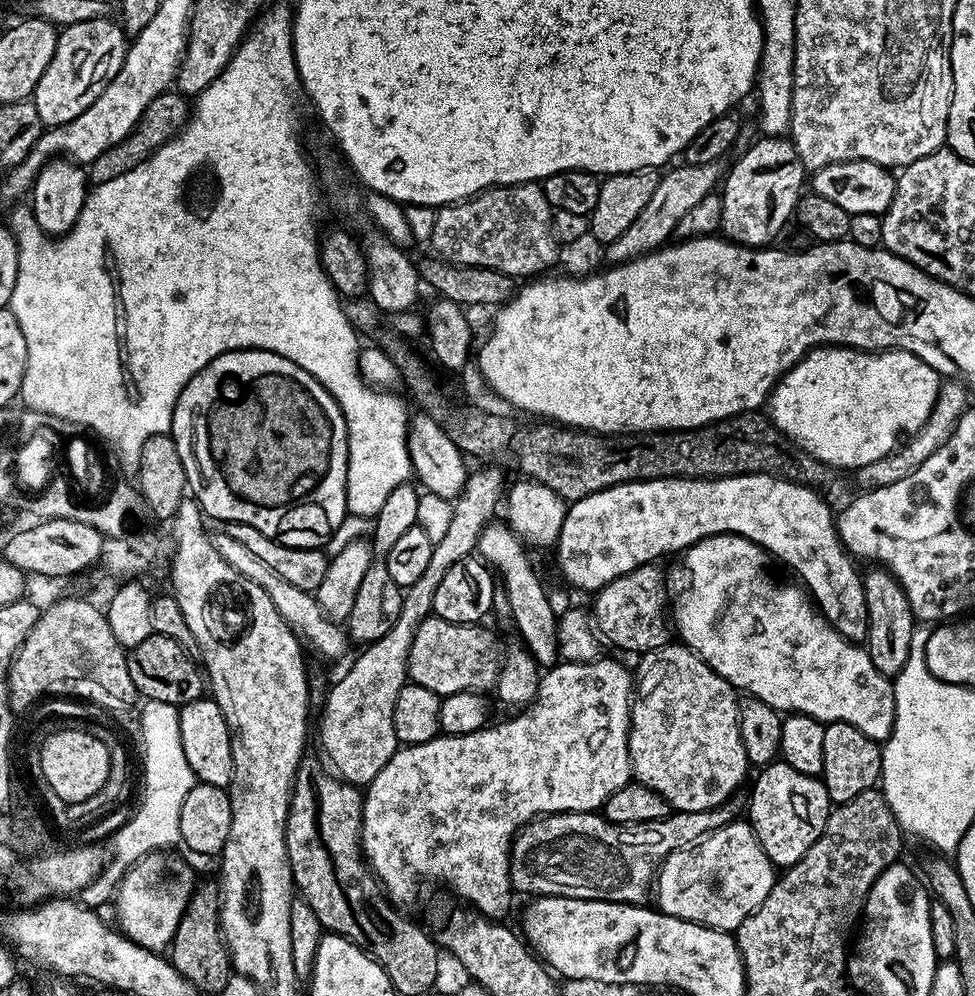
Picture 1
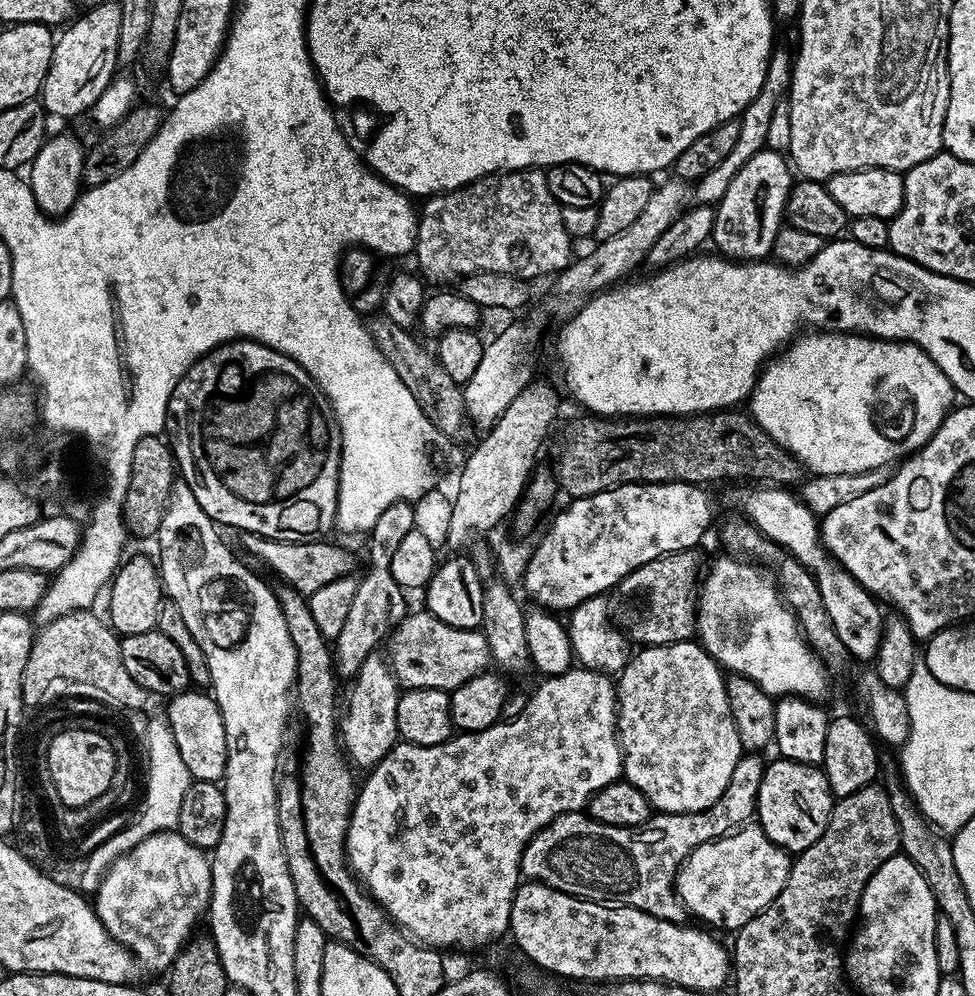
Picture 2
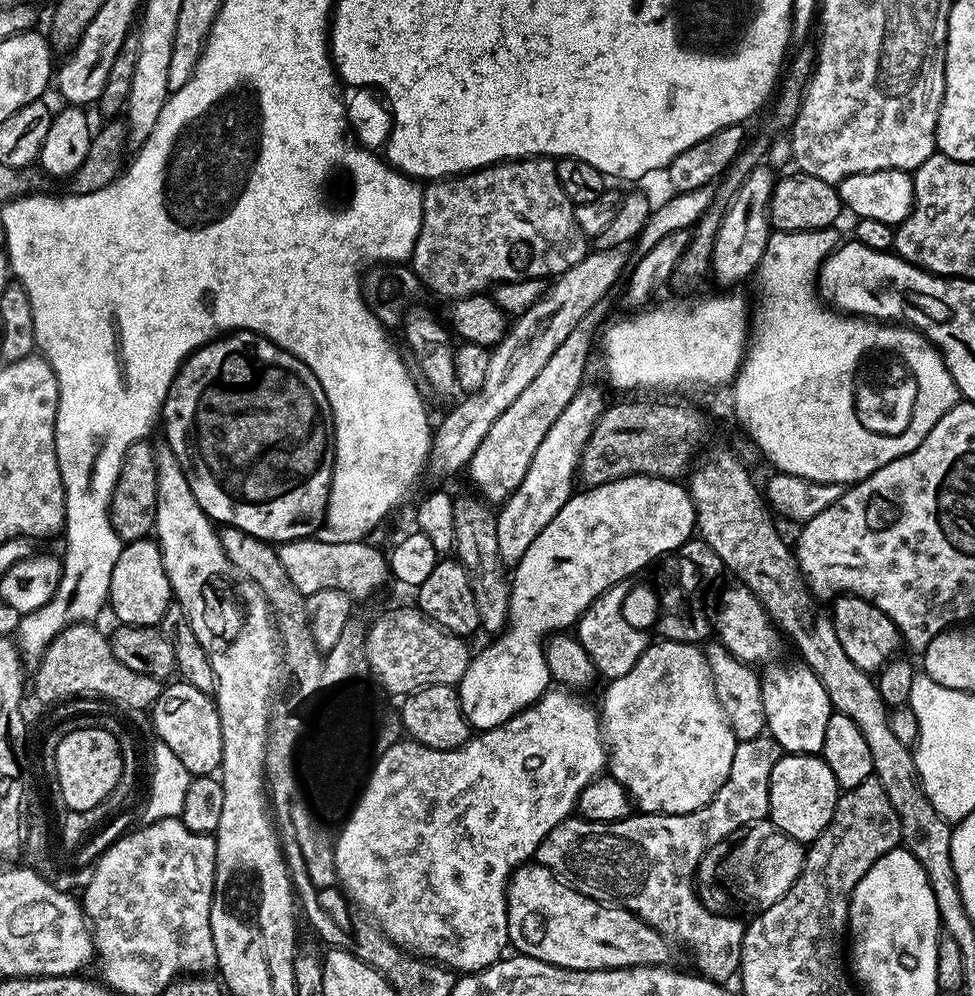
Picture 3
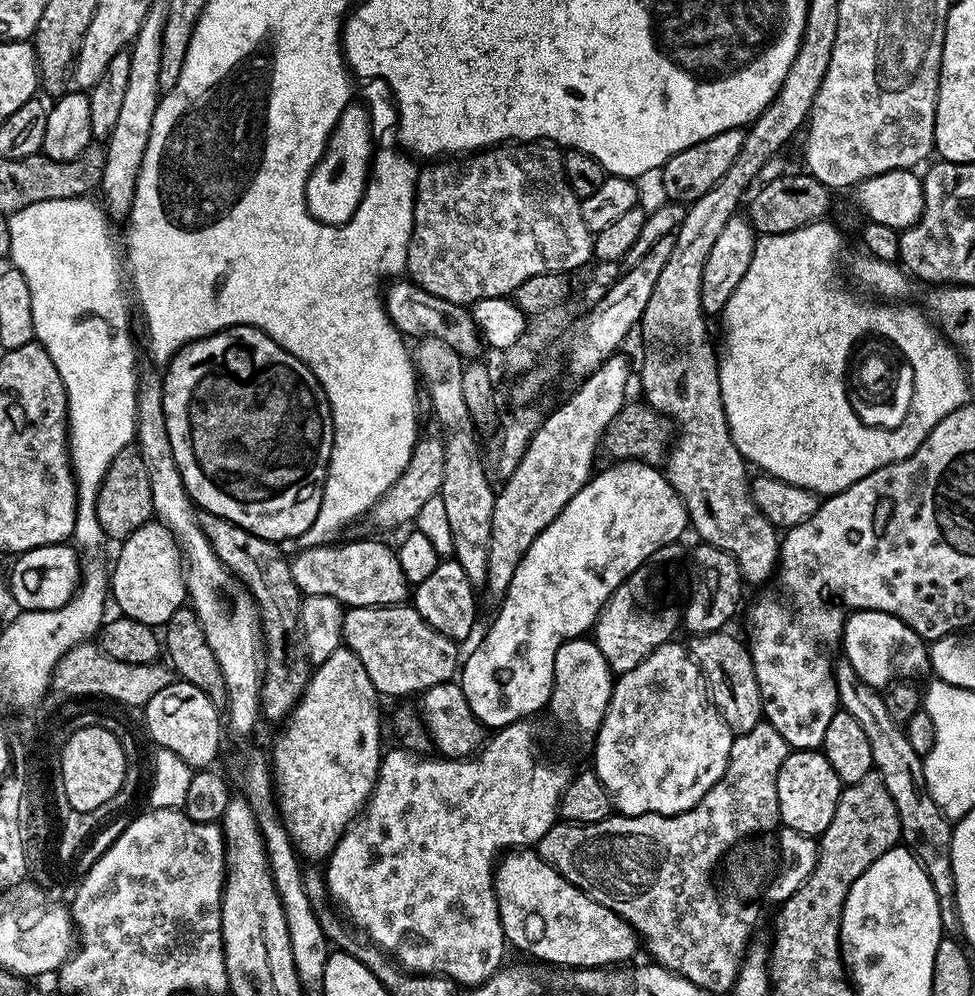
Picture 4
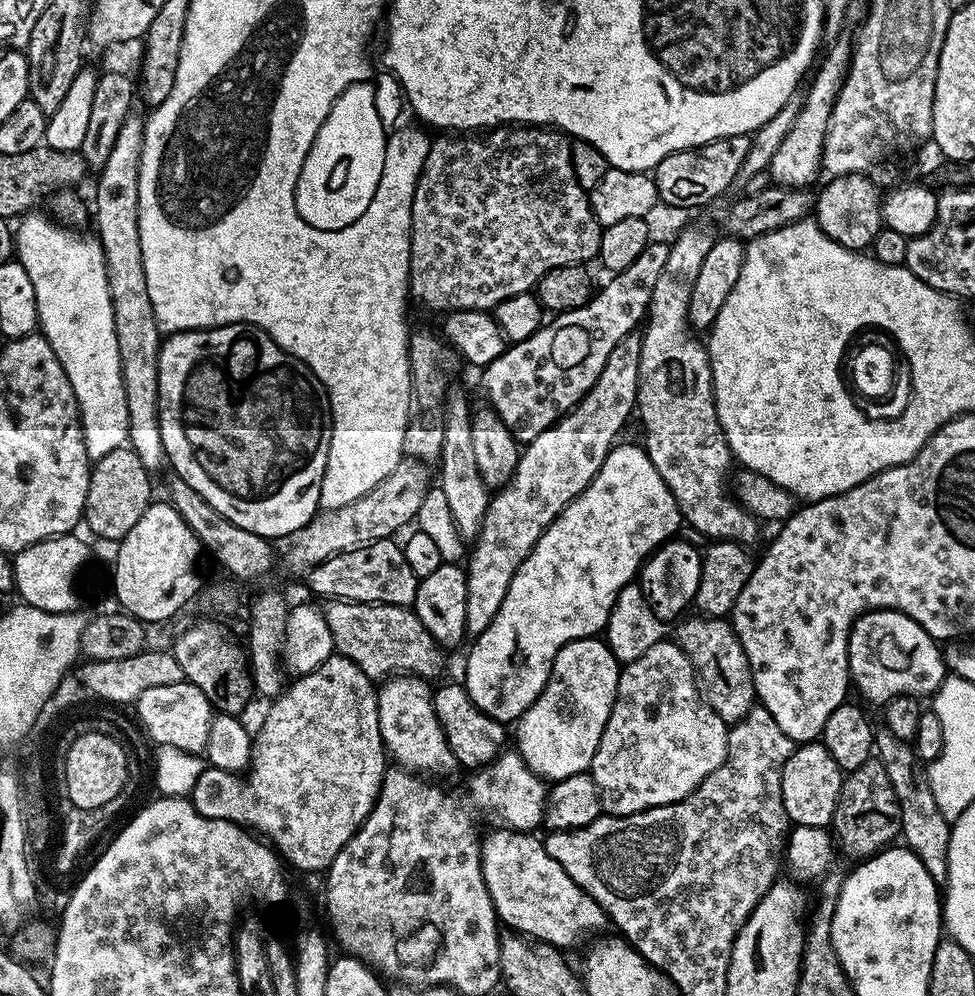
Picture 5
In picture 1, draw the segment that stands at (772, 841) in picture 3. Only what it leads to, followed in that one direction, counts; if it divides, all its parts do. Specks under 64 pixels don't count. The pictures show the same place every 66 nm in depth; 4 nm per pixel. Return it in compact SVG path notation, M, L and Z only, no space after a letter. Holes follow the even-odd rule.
M737 818L731 824L723 824L721 828L716 828L697 840L695 844L679 848L665 858L654 877L655 907L674 918L705 924L707 928L717 928L719 932L735 933L736 927L756 912L758 906L762 906L762 902L766 902L766 894L770 894L777 879L778 869L762 850L751 823Z

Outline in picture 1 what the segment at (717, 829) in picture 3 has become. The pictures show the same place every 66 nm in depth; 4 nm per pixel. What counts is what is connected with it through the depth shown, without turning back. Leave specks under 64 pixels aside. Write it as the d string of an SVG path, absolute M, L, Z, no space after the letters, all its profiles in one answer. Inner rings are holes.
M725 802L719 808L711 808L709 812L677 812L664 817L663 820L651 820L645 824L612 824L605 820L603 815L596 812L553 812L545 814L537 819L530 821L524 825L516 834L516 839L512 842L512 851L509 855L510 862L510 878L512 879L512 887L517 893L532 892L533 897L537 896L569 896L570 898L578 898L579 900L613 900L615 904L639 904L645 903L644 895L649 895L650 885L653 883L654 877L660 870L665 858L676 852L679 848L686 848L689 844L695 844L705 834L713 832L716 828L721 828L723 824L731 824L733 820L741 815L742 808L736 805L736 802Z

